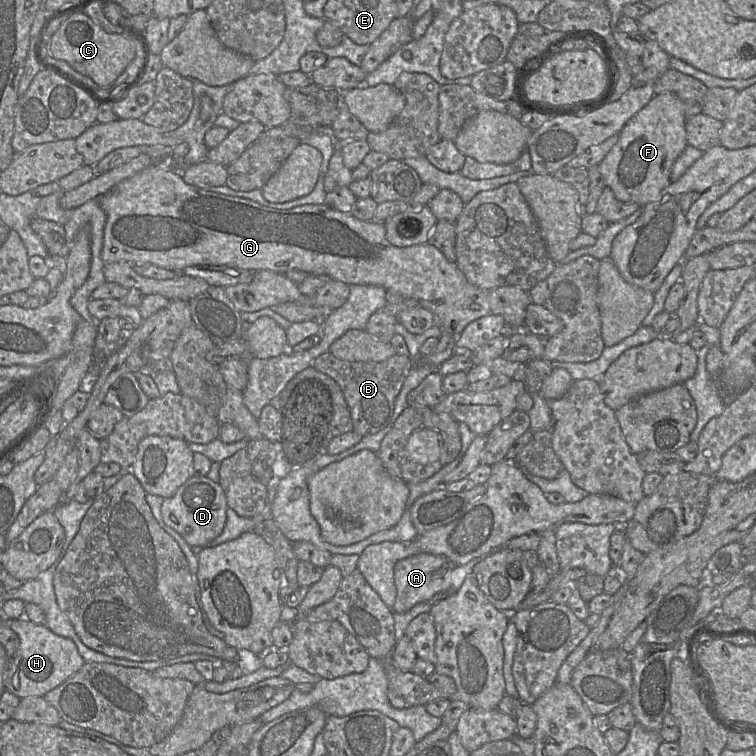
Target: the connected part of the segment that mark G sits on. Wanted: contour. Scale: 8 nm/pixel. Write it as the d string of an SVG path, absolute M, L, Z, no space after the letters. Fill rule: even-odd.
M155 163L122 180L101 196L99 202L106 214L101 252L104 264L121 261L152 264L174 272L195 265L229 265L279 274L301 270L308 275L327 275L348 286L381 286L386 291L417 300L419 306L432 313L434 325L451 334L454 341L470 322L491 314L490 290L470 283L456 263L449 261L435 246L426 242L397 247L387 240L383 223L359 220L351 213L340 212L326 204L306 204L288 210L267 208L246 198L189 185L184 182L180 170L163 163Z

